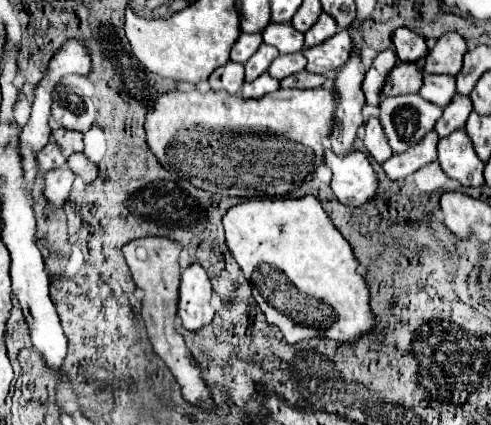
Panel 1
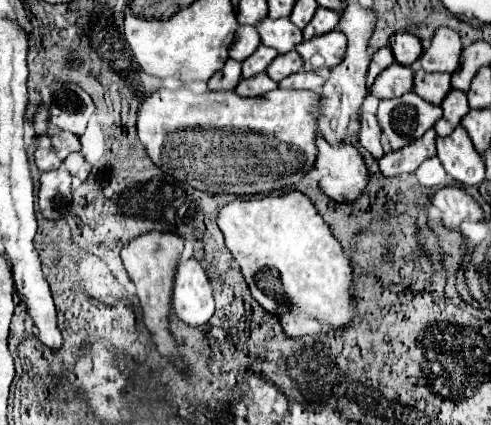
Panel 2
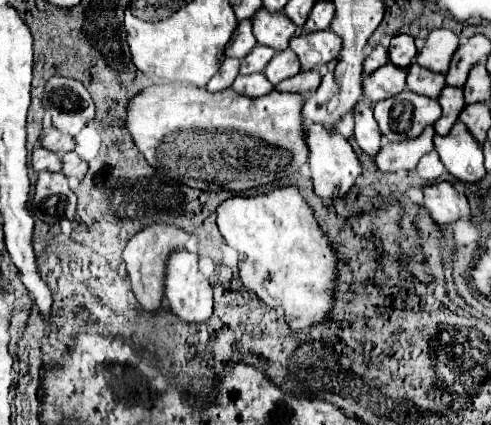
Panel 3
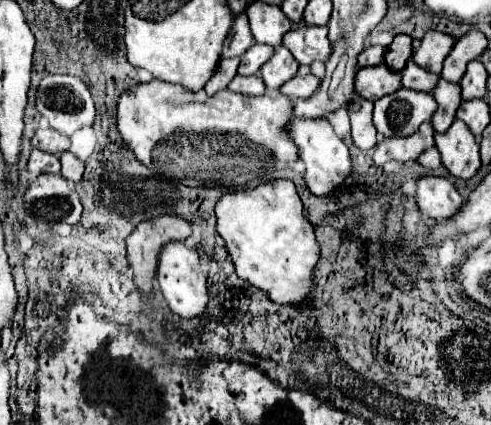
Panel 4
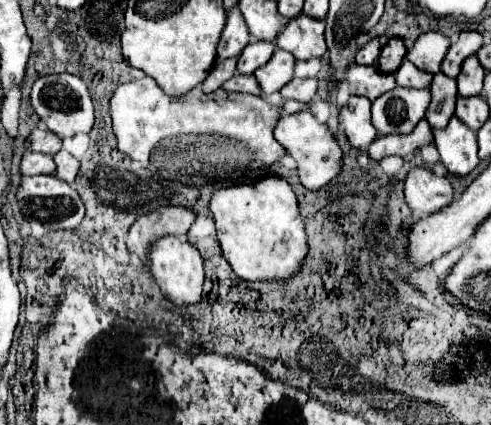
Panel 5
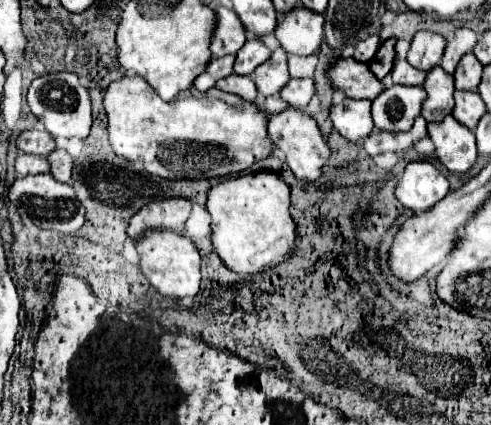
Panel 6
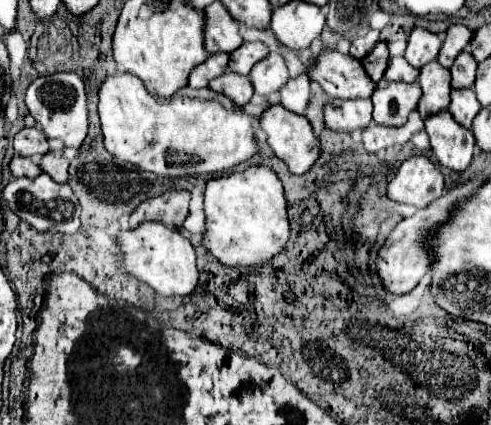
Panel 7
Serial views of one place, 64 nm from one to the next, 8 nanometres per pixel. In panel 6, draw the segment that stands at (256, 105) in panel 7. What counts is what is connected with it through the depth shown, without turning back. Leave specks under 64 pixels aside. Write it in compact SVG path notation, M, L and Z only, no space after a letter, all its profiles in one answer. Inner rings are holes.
M258 98L256 102L258 102L260 108L264 108L266 112L274 112L274 114L276 114L276 112L284 112L286 108L290 108L282 98L266 98L266 100L262 100L262 102L260 102L260 98Z

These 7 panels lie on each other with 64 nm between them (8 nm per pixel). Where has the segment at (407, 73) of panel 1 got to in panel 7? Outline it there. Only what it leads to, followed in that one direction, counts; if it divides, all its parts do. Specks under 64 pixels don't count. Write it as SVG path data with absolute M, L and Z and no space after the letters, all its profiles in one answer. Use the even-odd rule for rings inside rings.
M336 50L322 52L308 74L328 96L336 98L370 98L376 90L376 82L370 80L362 62Z

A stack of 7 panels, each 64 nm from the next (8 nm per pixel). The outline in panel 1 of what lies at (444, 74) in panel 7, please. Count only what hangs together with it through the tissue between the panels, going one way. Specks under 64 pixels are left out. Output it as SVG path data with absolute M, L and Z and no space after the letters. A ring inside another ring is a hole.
M456 96L456 100L452 104L448 104L448 108L444 108L442 118L436 122L436 132L440 138L450 136L456 130L462 130L466 126L466 120L472 112L472 100L468 96Z

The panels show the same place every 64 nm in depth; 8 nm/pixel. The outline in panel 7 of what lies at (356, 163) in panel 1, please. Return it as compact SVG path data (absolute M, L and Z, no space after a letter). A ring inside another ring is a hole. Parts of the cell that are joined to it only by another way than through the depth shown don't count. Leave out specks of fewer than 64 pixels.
M274 104L262 114L260 128L268 134L268 144L274 150L274 154L288 164L292 174L296 174L296 176L306 174L314 166L314 162L320 158L318 138L316 138L314 130L312 130L312 124L306 116L294 114L294 112L286 110L282 104Z

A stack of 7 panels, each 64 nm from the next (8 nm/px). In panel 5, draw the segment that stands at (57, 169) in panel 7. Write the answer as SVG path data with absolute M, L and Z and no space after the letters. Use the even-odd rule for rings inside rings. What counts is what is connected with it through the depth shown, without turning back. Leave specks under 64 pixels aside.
M36 128L26 140L26 148L42 154L56 154L62 148L62 140L46 128ZM60 150L54 156L54 160L56 160L56 166L58 166L58 176L64 178L68 184L74 184L78 170L80 170L80 162L72 154L68 154L66 150Z

